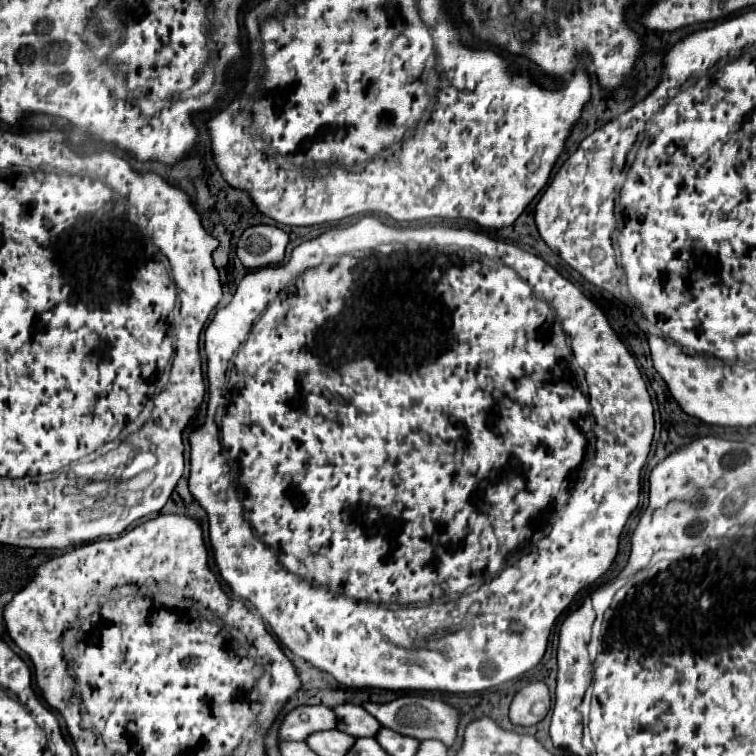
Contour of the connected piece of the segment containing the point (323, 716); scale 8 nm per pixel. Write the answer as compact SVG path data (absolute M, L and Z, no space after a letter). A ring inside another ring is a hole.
M304 705L284 717L280 725L280 739L282 741L306 741L310 733L336 729L336 723L338 719L334 717L334 711L330 707Z

